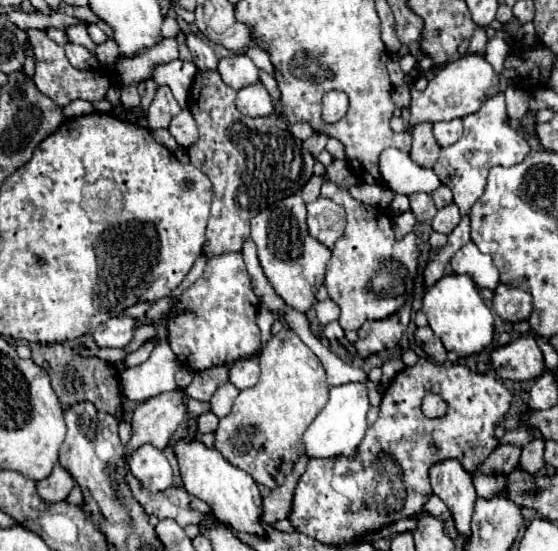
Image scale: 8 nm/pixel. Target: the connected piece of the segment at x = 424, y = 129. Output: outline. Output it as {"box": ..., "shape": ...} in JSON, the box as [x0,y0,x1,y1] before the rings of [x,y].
{"box":[410,123,440,167],"shape":[[[418,123],[412,129],[410,157],[422,167],[432,167],[436,163],[438,155],[440,155],[440,145],[434,139],[432,123]]]}

